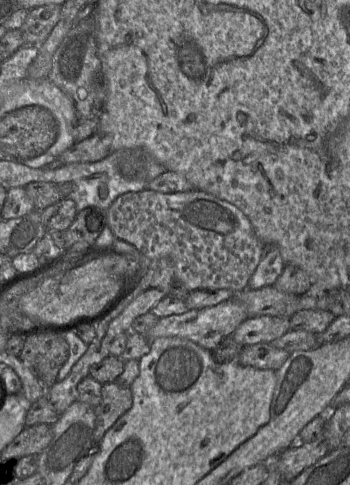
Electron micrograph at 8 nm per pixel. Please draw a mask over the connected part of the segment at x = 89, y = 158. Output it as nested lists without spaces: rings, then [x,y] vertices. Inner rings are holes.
[[[94,133],[83,141],[75,143],[57,159],[59,159],[63,165],[100,161],[111,153],[111,142],[110,136]]]

